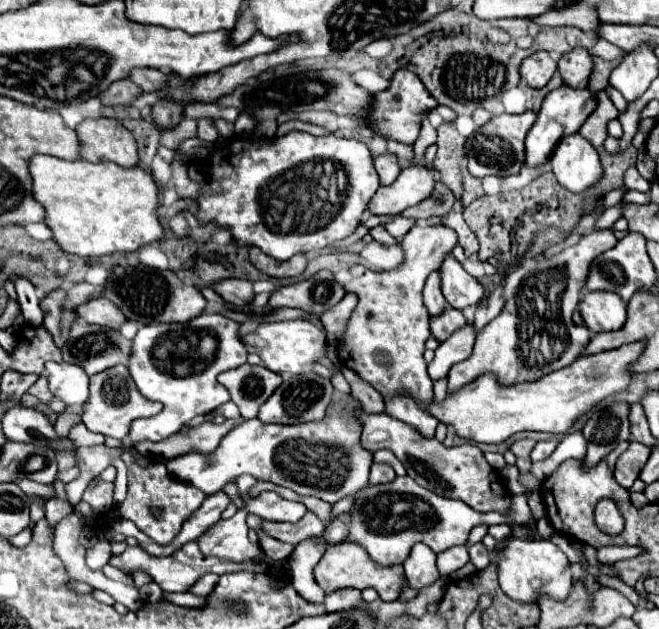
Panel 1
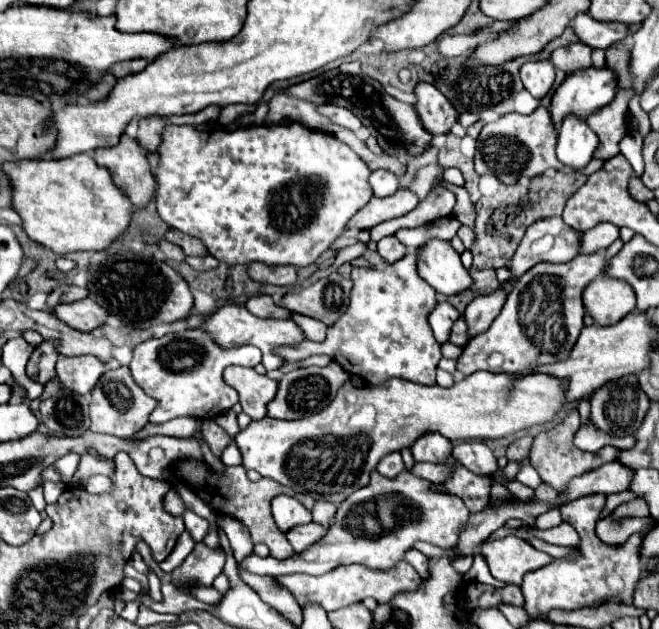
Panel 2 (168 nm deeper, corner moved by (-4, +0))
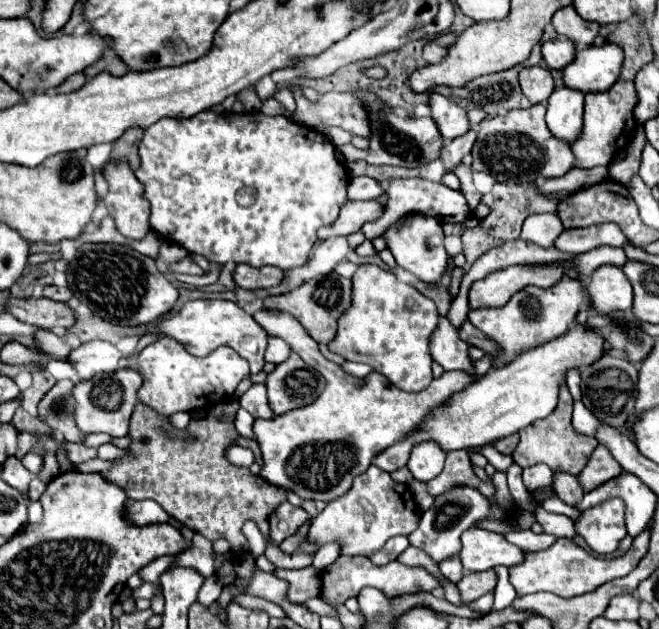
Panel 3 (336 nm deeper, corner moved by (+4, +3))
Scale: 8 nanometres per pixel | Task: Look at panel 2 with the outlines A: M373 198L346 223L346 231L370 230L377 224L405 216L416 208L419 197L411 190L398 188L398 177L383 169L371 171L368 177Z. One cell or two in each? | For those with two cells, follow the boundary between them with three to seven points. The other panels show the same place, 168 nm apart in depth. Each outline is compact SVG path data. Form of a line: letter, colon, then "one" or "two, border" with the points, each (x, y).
A: two, border (399, 189), (384, 197), (373, 196)

